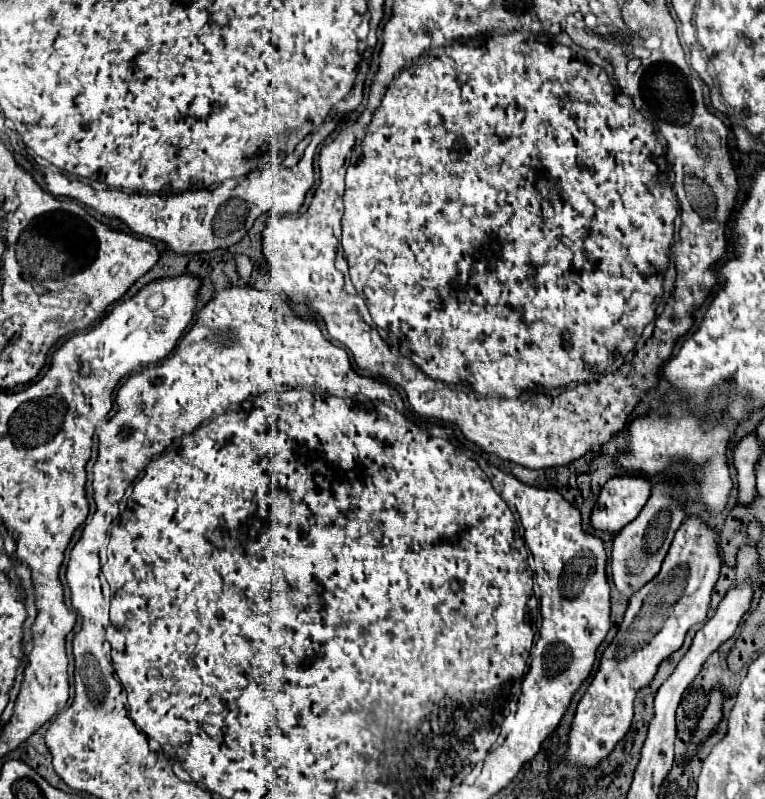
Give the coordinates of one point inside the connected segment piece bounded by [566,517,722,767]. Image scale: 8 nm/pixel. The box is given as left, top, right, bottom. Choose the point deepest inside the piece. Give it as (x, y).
(660, 613)

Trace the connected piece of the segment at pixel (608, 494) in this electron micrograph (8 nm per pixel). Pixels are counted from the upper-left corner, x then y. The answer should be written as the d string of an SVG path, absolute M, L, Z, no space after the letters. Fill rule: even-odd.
M640 475L612 477L600 491L592 511L592 525L608 533L618 533L638 517L650 497L650 489L650 481Z

